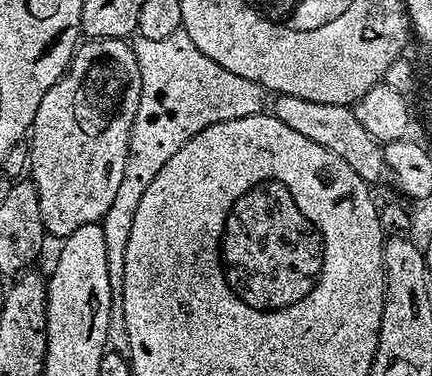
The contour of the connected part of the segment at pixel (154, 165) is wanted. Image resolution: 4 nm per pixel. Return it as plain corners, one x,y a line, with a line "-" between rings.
176,38
167,41
165,44
152,44
144,47
144,52
137,56
139,61
139,74
141,76
141,98
137,106
137,114
135,121
131,127
131,141
129,142
129,154
127,155
127,165
125,166
125,178
121,180
121,187
117,190
117,198
113,200
113,206
109,208
106,215
101,218
101,227
105,234
105,258
109,258
109,286
111,287
111,321
109,322
109,334
107,335
107,347
110,351
115,352
118,356
130,357
129,350
129,330
125,326
125,310
123,309
123,287
125,286
125,246
129,246
129,230
133,230
133,218
137,218
137,206
141,206
141,198
145,198
145,190
149,190
149,186
153,182
153,178
157,178
161,174
161,170
171,159
179,153
182,148
186,147
188,142
197,136
202,136
208,129
216,126
227,126
232,122
243,122
248,118
254,117
255,112
259,108
259,92
260,89
252,84
249,80
243,80
240,76
233,75
232,72
226,72
219,64
213,64
208,56
203,56
201,50
195,48
195,43
186,38

